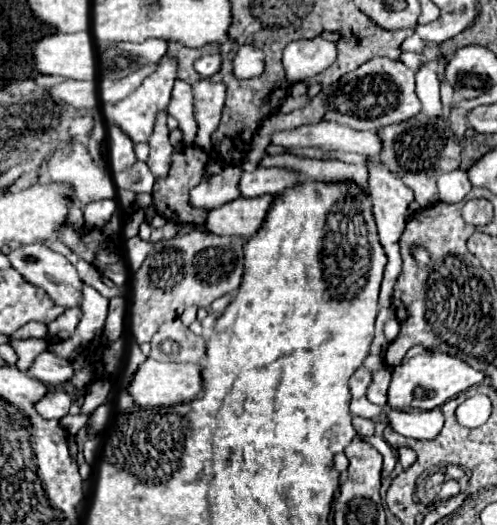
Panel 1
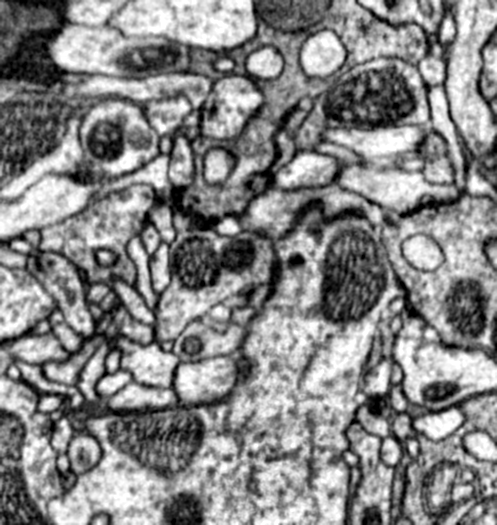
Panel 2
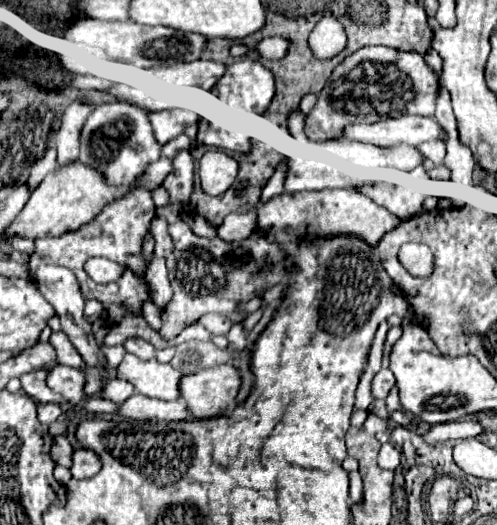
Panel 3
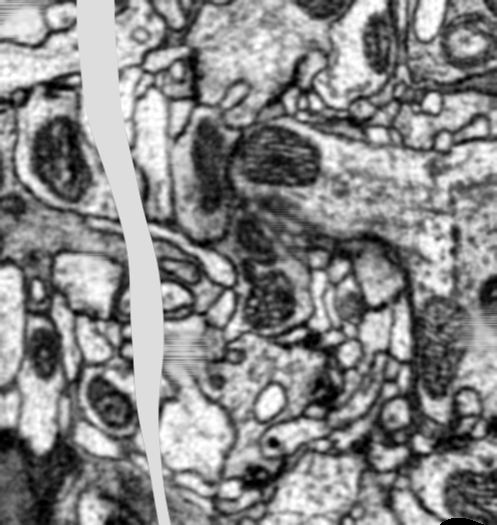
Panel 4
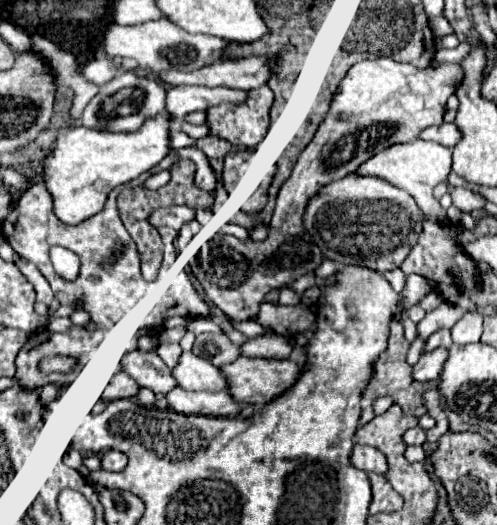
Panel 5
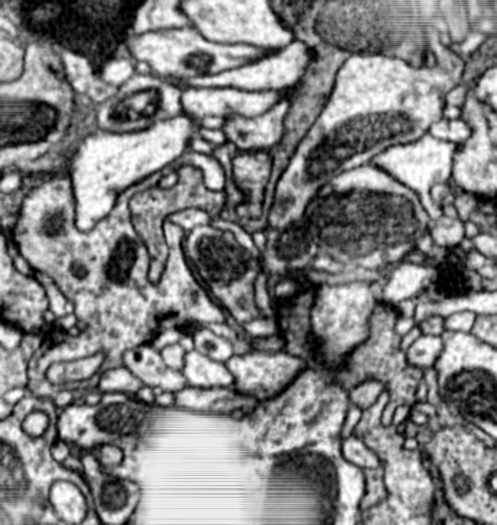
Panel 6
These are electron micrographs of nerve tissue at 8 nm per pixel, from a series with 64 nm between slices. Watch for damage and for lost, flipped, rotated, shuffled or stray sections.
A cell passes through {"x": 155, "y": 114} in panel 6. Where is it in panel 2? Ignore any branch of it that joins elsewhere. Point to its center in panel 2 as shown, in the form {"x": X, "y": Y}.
{"x": 117, "y": 140}

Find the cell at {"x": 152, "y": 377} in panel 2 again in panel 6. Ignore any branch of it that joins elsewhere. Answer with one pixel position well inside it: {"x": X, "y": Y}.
{"x": 198, "y": 371}

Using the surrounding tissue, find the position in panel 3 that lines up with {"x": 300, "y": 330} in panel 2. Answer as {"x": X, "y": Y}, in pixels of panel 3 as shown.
{"x": 297, "y": 339}

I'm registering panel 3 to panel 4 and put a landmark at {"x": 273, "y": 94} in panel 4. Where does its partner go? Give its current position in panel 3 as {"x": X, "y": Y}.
{"x": 410, "y": 290}

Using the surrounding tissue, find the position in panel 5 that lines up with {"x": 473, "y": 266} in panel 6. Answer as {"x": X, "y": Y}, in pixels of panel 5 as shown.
{"x": 480, "y": 270}

